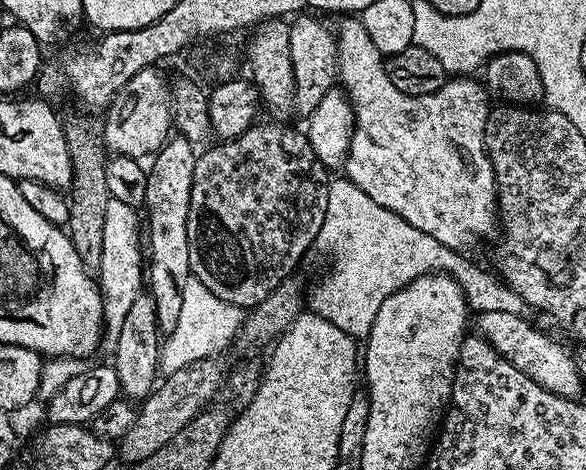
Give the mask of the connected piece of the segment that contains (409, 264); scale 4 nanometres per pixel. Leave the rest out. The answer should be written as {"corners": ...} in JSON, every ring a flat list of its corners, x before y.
{"corners":[[347,177,333,178,329,182,326,217,314,247,328,258,332,272,322,276,307,292,310,309,357,341,367,340,374,317,378,317,378,309,382,309,382,301,386,301,390,293,398,293,398,289,410,281,433,273,452,276,464,290,464,297,473,312,524,315,529,310,528,302,495,274,492,276,486,268,464,259,468,257,442,245,442,241,434,241,430,233,414,229,414,225,402,221,398,213,382,209,378,201,366,197,366,193,362,193,362,189]]}

